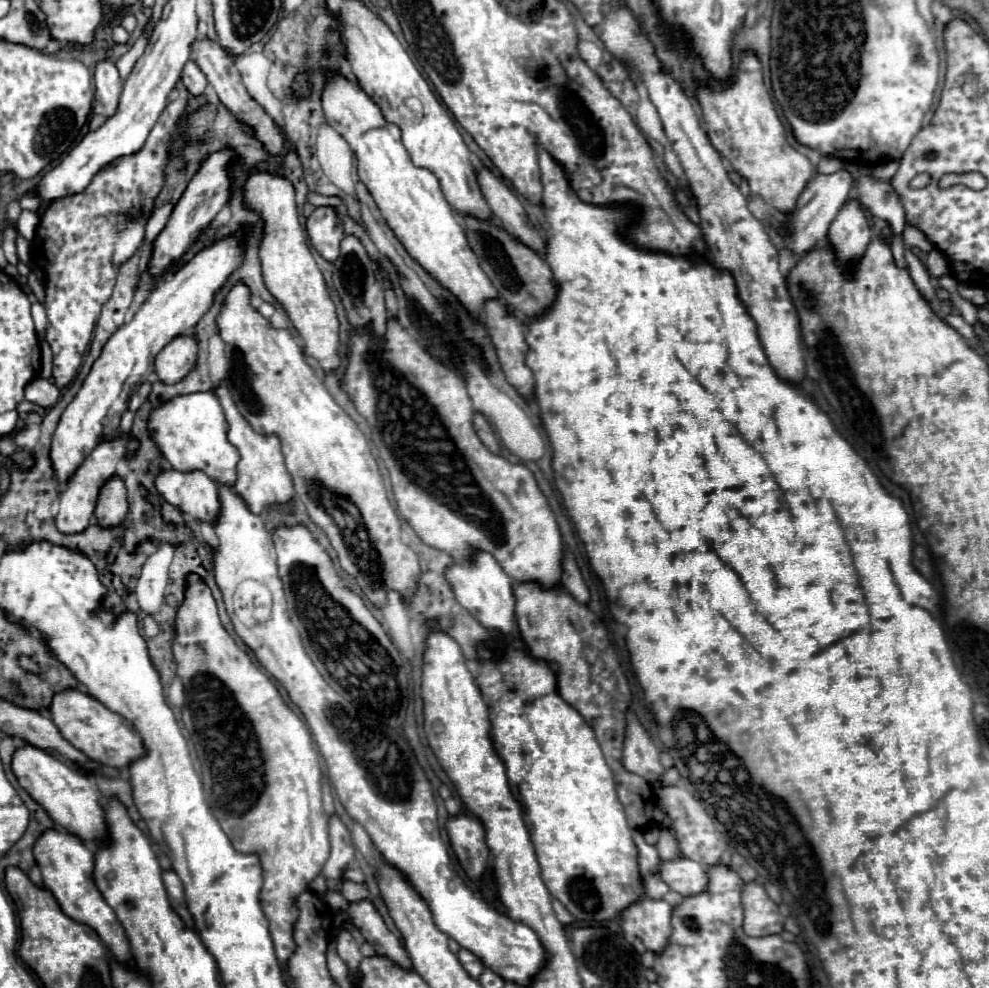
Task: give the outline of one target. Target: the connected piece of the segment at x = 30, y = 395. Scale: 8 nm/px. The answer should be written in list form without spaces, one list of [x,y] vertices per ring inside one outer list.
[[[43,377],[33,379],[29,383],[29,387],[25,387],[25,399],[29,399],[31,403],[35,403],[39,407],[45,407],[45,409],[53,407],[59,401],[59,395],[61,395],[61,391]]]

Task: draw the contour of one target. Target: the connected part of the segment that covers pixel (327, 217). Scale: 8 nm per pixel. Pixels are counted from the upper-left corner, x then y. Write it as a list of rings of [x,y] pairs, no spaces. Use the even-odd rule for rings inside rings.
[[[317,207],[307,217],[307,233],[315,251],[329,263],[339,257],[339,243],[345,237],[343,223],[339,221],[333,207]]]

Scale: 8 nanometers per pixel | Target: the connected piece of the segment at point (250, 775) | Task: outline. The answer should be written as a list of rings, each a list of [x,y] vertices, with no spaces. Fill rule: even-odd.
[[[189,573],[185,577],[185,599],[179,605],[175,619],[173,657],[187,697],[187,715],[183,715],[183,723],[201,761],[203,787],[209,807],[217,815],[223,831],[229,835],[233,847],[237,847],[241,853],[255,851],[261,859],[263,913],[269,919],[275,955],[285,971],[285,963],[295,951],[295,897],[309,889],[309,881],[321,873],[329,857],[327,815],[321,805],[321,767],[317,751],[311,743],[311,733],[303,719],[283,701],[269,675],[257,663],[253,663],[249,653],[239,649],[233,637],[227,633],[219,619],[215,597],[209,585],[197,573]]]

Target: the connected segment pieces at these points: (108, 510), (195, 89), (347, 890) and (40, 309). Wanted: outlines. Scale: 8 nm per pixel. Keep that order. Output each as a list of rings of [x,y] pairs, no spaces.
[[[113,475],[111,479],[105,481],[105,485],[99,491],[97,507],[95,507],[95,517],[101,527],[113,527],[121,523],[127,515],[127,489],[125,483],[119,475]]]
[[[187,61],[185,63],[181,81],[191,91],[191,95],[195,95],[195,97],[203,95],[205,87],[207,87],[207,77],[205,77],[205,73],[199,69],[199,65],[195,61]]]
[[[343,881],[341,885],[341,895],[351,903],[351,901],[357,901],[357,899],[367,899],[369,893],[363,885],[359,883],[351,883],[351,881]]]
[[[32,305],[31,314],[34,320],[35,329],[40,340],[44,339],[47,330],[47,315],[43,305]]]

